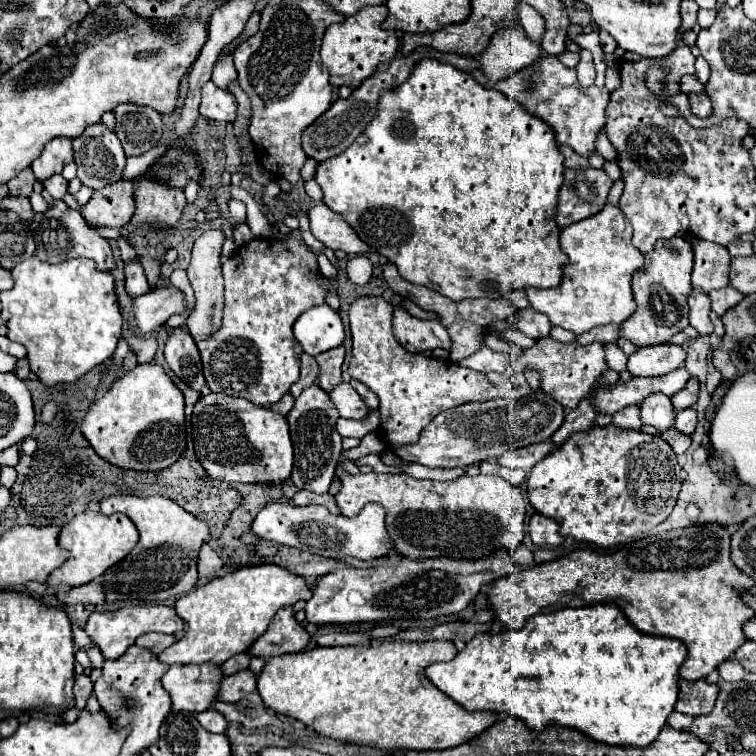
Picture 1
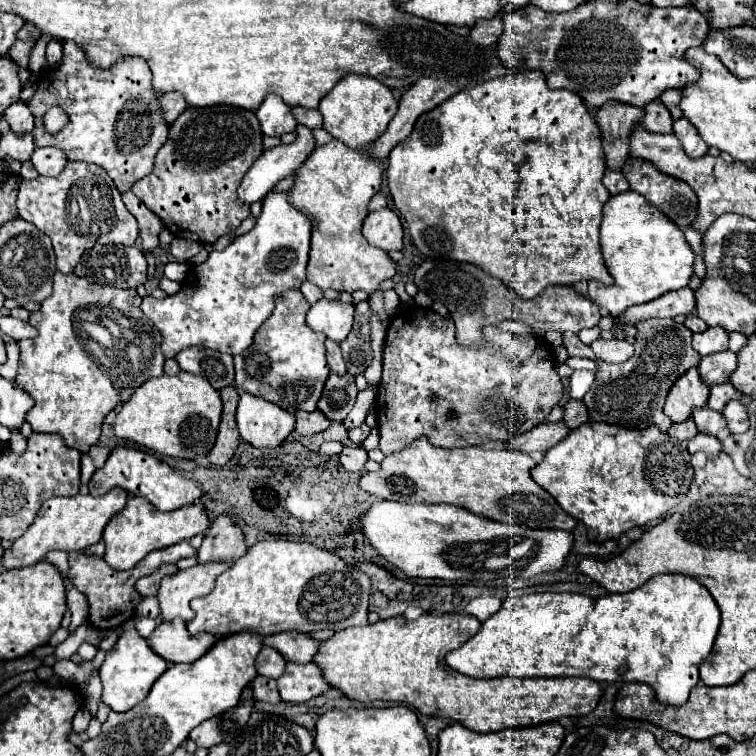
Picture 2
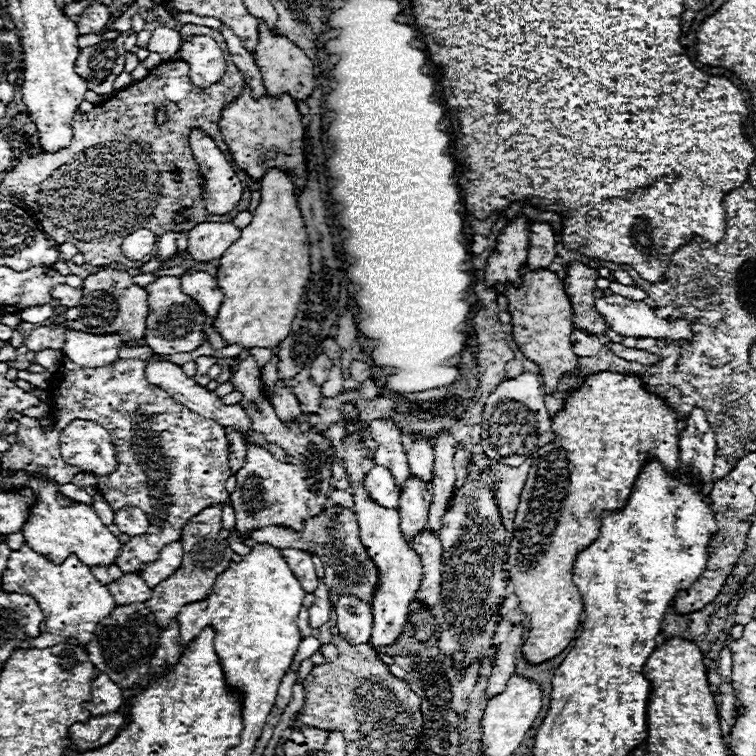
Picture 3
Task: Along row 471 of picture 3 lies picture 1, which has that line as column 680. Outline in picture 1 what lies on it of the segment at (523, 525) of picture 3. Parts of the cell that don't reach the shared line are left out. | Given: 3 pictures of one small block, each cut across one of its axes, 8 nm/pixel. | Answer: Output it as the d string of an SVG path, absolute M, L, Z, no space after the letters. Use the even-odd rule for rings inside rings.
M698 524L698 526L690 526L690 528L682 528L682 530L672 530L672 532L666 532L666 534L660 534L660 536L648 536L648 538L640 538L640 540L634 540L632 544L624 544L620 546L616 552L598 552L594 548L584 548L584 550L576 550L572 552L570 556L564 556L564 558L558 558L558 560L550 560L550 562L544 562L544 564L538 564L534 568L528 568L528 570L518 570L508 576L498 578L492 588L490 588L490 594L488 594L488 602L492 606L492 612L494 616L502 623L504 628L508 630L520 630L524 626L524 622L538 614L538 612L552 612L552 610L560 610L560 608L584 608L584 606L590 606L590 604L604 604L604 602L612 602L616 606L622 608L624 616L628 618L630 624L634 624L636 630L640 630L642 634L650 634L650 636L666 636L666 638L676 638L680 642L686 644L686 650L688 650L688 658L684 660L684 664L680 666L680 678L684 680L700 680L700 678L706 678L712 670L718 668L718 664L722 660L728 660L734 650L744 642L744 634L742 634L742 624L752 618L752 610L740 600L740 594L744 588L750 588L752 586L752 578L748 578L744 572L740 572L732 560L730 560L730 534L722 528L722 526L716 526L716 524Z

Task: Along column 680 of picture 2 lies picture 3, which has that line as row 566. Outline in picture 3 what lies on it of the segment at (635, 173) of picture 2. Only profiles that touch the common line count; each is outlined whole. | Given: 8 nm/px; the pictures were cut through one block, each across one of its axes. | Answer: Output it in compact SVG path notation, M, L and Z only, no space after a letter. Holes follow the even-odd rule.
M214 504L214 506L208 506L206 510L202 510L202 514L198 514L198 518L192 518L182 528L184 562L166 582L160 582L158 586L152 588L152 598L146 602L146 606L150 606L150 612L154 614L160 630L166 628L178 616L182 606L208 598L216 578L230 566L234 552L230 550L228 542L220 536L220 530L222 530L220 516L222 516L222 504Z

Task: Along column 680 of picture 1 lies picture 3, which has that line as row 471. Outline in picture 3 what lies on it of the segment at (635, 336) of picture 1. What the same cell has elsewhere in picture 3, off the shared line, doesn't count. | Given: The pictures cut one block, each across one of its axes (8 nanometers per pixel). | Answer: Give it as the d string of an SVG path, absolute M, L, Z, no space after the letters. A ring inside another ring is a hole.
M252 356L238 364L232 364L232 368L234 390L240 390L244 394L240 406L246 406L254 430L262 430L262 434L266 434L266 438L270 438L272 442L278 442L278 446L286 446L286 450L290 450L290 456L294 458L292 464L278 462L272 458L270 452L248 444L246 464L236 472L238 486L230 494L230 504L236 514L236 530L244 534L244 538L248 538L252 530L266 526L286 526L300 532L304 528L304 522L320 514L322 506L326 504L332 476L330 468L334 460L330 442L324 434L318 434L316 430L302 432L298 428L298 422L280 422L280 418L274 414L274 408L260 392L260 368Z

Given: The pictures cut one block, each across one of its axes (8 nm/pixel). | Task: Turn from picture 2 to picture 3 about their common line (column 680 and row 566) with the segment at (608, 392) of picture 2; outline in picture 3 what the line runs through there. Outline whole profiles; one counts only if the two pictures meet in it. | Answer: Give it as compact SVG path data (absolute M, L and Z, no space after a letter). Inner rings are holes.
M342 506L324 508L320 516L306 522L302 534L298 534L294 530L278 528L278 526L268 526L262 530L254 530L250 534L250 538L256 542L262 542L262 544L272 544L276 548L294 546L294 548L306 550L310 554L318 554L324 564L324 572L326 572L324 584L328 586L328 590L334 588L338 594L342 594L342 592L358 594L364 602L372 600L372 592L378 582L378 570L376 570L374 562L370 560L370 556L366 554L366 548L360 542L358 522L356 522L356 516L352 510L342 508Z

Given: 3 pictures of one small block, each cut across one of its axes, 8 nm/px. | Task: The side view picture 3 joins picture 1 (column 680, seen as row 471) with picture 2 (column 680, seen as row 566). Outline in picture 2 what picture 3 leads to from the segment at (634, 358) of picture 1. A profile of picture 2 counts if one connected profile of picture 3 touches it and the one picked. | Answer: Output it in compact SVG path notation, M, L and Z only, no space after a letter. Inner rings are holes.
M690 368L686 374L682 374L672 390L668 392L664 414L672 422L684 422L690 418L694 408L706 406L710 396L710 388L700 380L698 370Z

